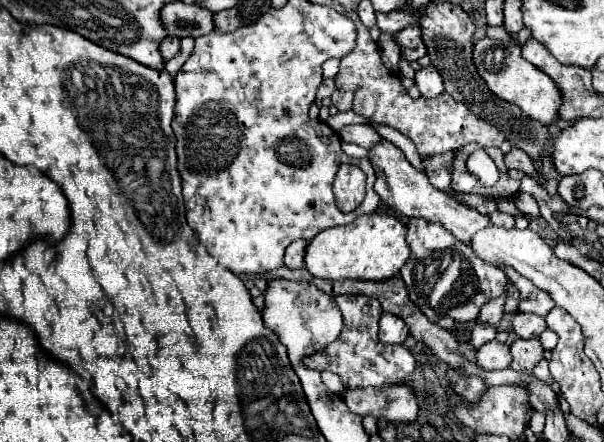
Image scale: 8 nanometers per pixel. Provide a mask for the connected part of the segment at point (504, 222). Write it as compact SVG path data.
M492 212L490 220L502 228L514 228L514 218L510 214L504 214L504 212Z

